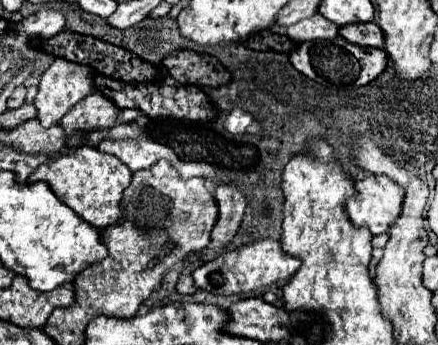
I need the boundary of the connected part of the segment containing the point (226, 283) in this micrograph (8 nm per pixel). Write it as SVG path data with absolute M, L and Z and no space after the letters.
M264 238L252 244L244 244L216 260L204 262L200 268L192 272L192 278L198 288L208 290L212 294L242 294L242 292L268 288L270 284L280 280L290 280L298 268L300 268L300 260L284 254L280 242Z

